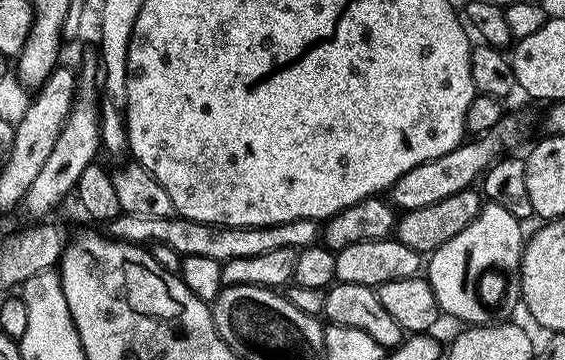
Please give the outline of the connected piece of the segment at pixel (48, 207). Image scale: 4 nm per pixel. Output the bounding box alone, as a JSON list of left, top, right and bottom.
[23,95,102,222]

